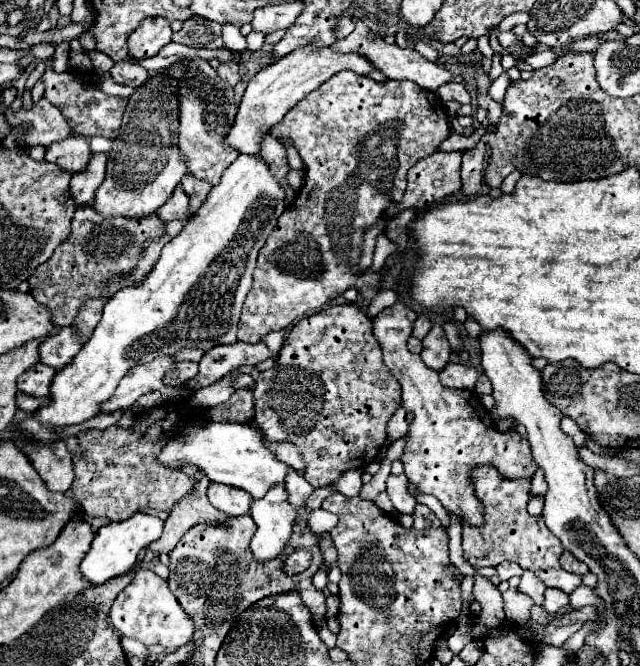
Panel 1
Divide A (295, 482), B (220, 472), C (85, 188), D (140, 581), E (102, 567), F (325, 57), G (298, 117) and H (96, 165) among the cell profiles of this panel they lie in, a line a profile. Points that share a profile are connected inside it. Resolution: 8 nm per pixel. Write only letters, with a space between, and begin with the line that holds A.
A
B
C H
D
E
F
G

